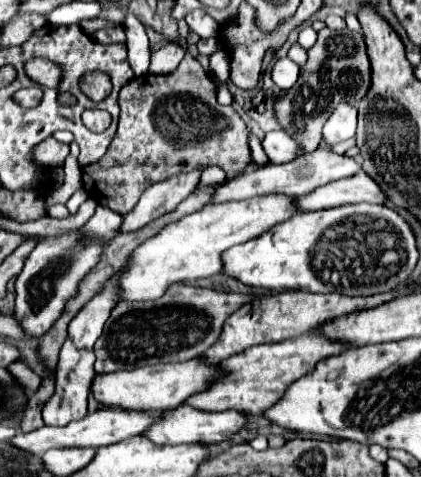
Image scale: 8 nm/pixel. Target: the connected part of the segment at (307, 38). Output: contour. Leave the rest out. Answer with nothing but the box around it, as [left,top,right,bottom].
[298,25,316,49]

